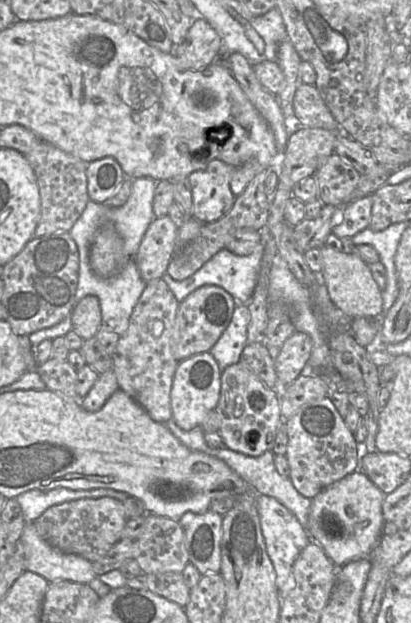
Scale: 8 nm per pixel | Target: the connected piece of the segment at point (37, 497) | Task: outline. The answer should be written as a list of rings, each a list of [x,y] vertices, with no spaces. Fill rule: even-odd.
[[[56,487],[50,490],[32,489],[19,494],[16,500],[21,506],[25,522],[34,522],[47,508],[63,502],[80,498],[98,498],[108,496],[118,500],[125,500],[129,494],[106,488],[72,490]]]

